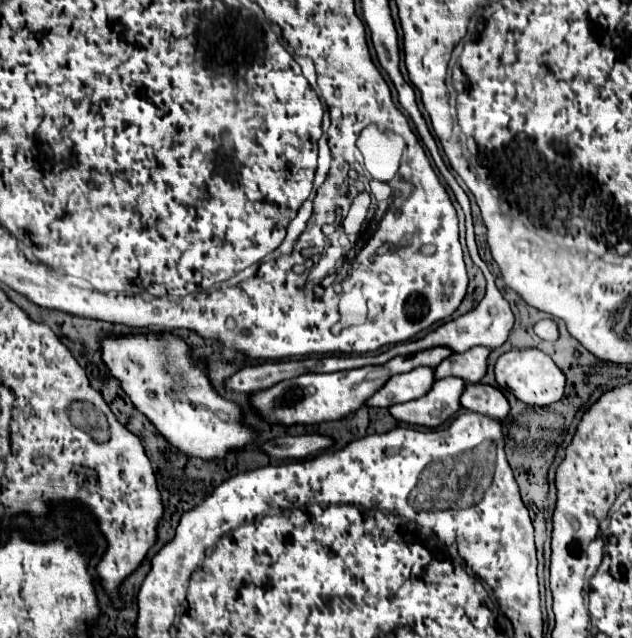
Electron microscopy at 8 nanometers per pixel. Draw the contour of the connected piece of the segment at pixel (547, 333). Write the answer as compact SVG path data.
M543 319L543 321L535 323L533 331L535 331L535 335L541 337L543 341L557 341L557 339L559 339L557 325L555 325L555 321L551 321L551 319Z

